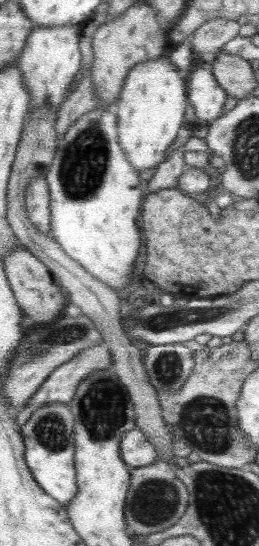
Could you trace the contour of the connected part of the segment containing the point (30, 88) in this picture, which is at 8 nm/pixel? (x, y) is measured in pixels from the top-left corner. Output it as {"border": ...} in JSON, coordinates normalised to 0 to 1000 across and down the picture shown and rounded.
{"border":[[[305,44],[124,51],[66,110],[97,165],[112,172],[112,205],[166,194],[228,200],[251,187],[251,176],[266,161],[282,158],[282,143],[313,125],[313,95],[305,93],[313,59],[317,49]]]}

